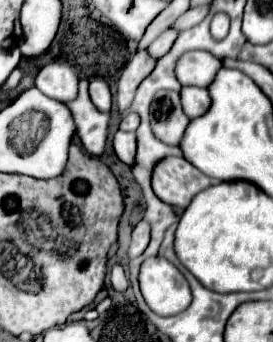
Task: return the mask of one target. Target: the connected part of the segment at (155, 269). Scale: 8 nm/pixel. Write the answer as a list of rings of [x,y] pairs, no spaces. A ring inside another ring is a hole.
[[[163,256],[147,258],[141,264],[139,284],[145,302],[159,316],[173,316],[191,304],[191,290],[185,276]]]

